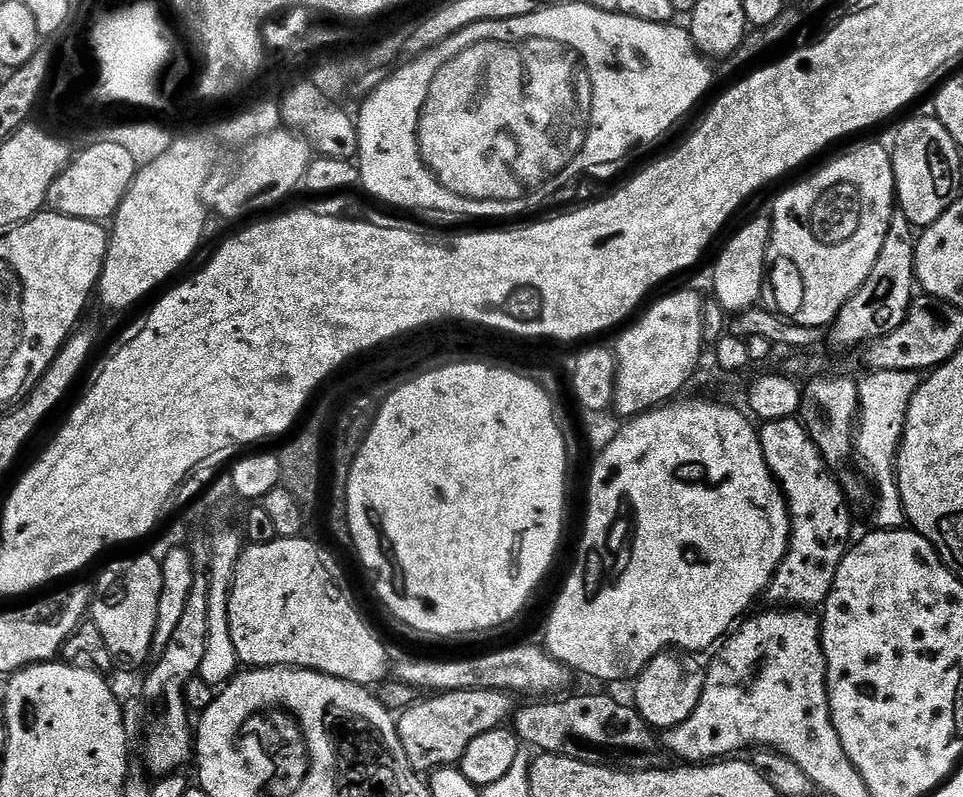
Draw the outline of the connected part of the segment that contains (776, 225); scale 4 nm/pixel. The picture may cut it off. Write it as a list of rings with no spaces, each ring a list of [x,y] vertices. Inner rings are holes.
[[[860,144],[845,156],[829,162],[813,176],[788,188],[772,204],[770,219],[772,236],[768,246],[770,265],[770,296],[776,299],[775,311],[798,326],[827,329],[848,299],[870,278],[886,230],[892,221],[896,198],[896,179],[892,169],[892,154],[880,144]]]

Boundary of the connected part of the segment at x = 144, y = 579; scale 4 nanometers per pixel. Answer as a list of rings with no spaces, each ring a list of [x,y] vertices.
[[[136,556],[133,560],[120,560],[101,574],[94,587],[90,620],[98,626],[102,638],[106,638],[106,646],[117,661],[149,663],[154,626],[158,622],[158,598],[162,598],[162,570],[157,557]]]

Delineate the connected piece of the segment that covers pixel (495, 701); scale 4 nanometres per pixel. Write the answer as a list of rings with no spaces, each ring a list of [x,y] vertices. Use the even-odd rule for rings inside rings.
[[[466,690],[465,692],[442,692],[417,699],[415,704],[399,713],[400,720],[395,721],[396,733],[400,736],[402,750],[406,750],[406,758],[410,766],[421,774],[431,774],[438,768],[459,765],[462,754],[466,754],[466,746],[486,734],[486,730],[494,730],[505,723],[504,720],[513,715],[518,707],[518,700],[511,692],[495,692],[494,690]]]

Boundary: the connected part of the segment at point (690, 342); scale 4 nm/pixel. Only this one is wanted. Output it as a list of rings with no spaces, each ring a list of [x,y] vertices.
[[[682,290],[656,303],[638,322],[624,331],[617,344],[614,412],[629,420],[672,399],[696,375],[706,348],[702,334],[705,299],[694,290]]]

